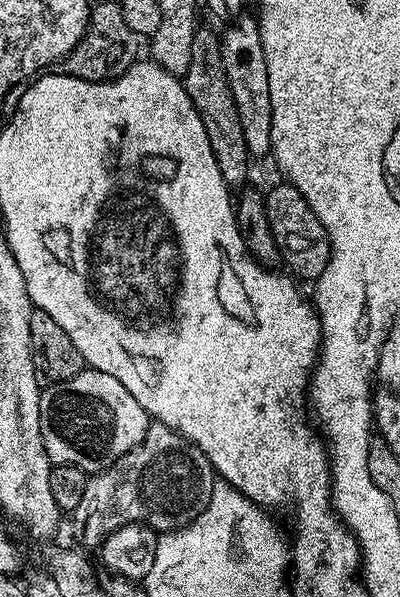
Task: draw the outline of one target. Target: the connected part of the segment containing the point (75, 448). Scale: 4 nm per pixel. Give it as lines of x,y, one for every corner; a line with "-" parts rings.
88,366
82,368
79,374
75,374
75,378
67,378
67,382
50,384
41,389
41,397
39,398
39,430
43,434
43,446
49,455
50,465
70,464
79,470
83,470
86,474
101,472
103,469
111,467
119,458
123,458
131,450
135,450
135,446
139,446
143,442
145,432
149,429
150,423
151,417
143,410
143,406
139,406
139,402
135,402
135,397
129,393
127,386
123,386
123,382
119,382
119,378
111,378
111,374
103,374
99,370

